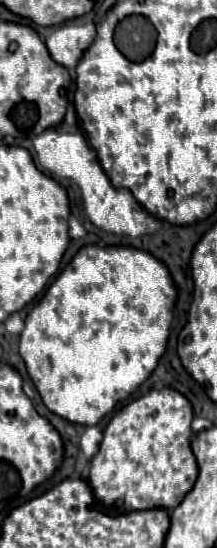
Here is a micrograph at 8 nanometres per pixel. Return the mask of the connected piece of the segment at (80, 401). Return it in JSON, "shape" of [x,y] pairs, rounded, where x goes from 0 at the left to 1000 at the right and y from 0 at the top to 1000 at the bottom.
{"shape":[[[415,445],[369,453],[129,573],[120,599],[92,609],[92,650],[203,737],[323,770],[387,777],[452,774],[719,672],[774,628],[811,544],[820,529],[765,482],[691,460],[608,449],[452,453]]]}

